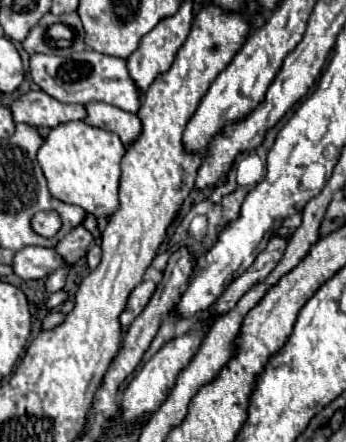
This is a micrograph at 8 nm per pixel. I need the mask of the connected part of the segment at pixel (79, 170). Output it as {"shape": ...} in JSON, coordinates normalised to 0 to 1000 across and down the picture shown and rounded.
{"shape":[[[191,276],[145,294],[110,339],[110,367],[156,448],[191,462],[237,466],[254,484],[289,493],[324,489],[341,471],[347,362],[358,344],[364,335],[329,299],[260,285],[249,276]]]}

